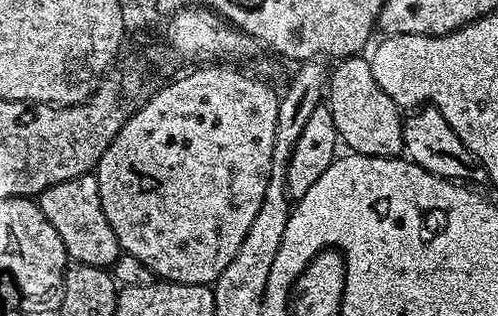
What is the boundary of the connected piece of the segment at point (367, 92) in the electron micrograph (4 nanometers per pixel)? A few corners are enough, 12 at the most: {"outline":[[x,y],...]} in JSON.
{"outline":[[369,58],[337,60],[328,106],[355,155],[389,159],[404,115]]}

